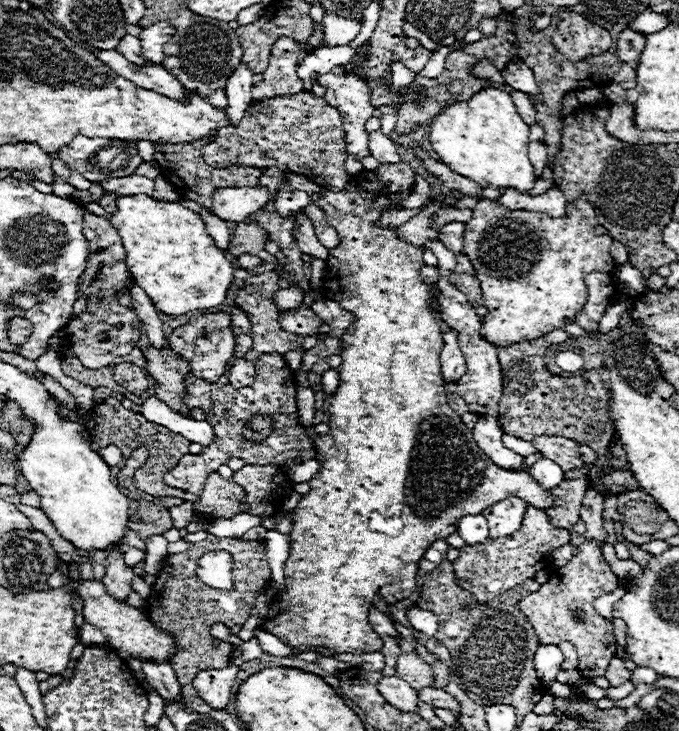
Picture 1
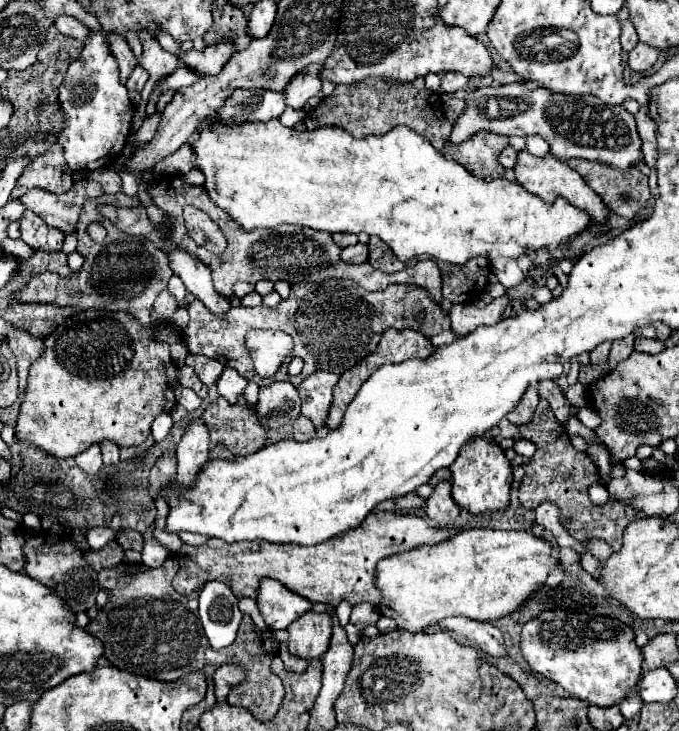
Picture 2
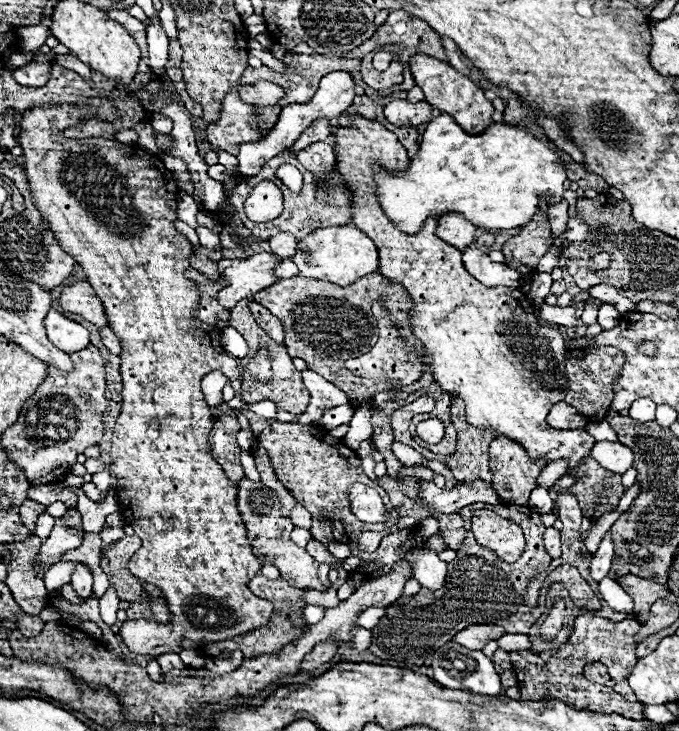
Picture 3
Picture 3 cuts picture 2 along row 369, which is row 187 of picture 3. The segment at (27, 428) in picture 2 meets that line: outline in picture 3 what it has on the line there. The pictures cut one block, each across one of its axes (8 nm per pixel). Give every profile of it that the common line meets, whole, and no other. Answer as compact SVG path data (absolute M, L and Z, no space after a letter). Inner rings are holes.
M62 104L62 106L44 106L44 108L34 108L28 110L22 118L22 132L20 132L20 146L24 148L24 170L30 182L30 190L34 194L34 204L38 206L40 214L46 218L46 222L52 226L50 230L54 230L54 236L58 238L60 246L68 252L74 254L76 262L84 268L86 280L90 282L90 286L96 290L98 298L104 304L104 310L108 314L108 322L110 328L114 330L114 334L118 334L120 344L122 344L122 362L120 362L120 374L122 374L122 412L116 420L114 426L114 438L112 438L112 464L110 464L110 472L118 478L118 508L120 514L124 514L124 522L128 526L134 528L136 536L140 536L142 540L142 548L134 552L134 556L128 562L128 568L132 570L134 576L138 576L144 583L154 584L160 588L160 592L166 598L166 604L170 608L172 614L172 622L169 624L161 624L149 619L128 619L120 626L120 636L126 642L126 646L134 652L134 654L148 654L148 656L160 656L166 652L182 652L188 648L204 648L206 644L212 642L222 642L222 640L230 640L234 636L246 634L250 630L256 630L260 626L266 626L266 622L270 620L272 614L272 604L264 598L258 598L256 594L252 594L248 590L248 582L250 578L254 578L260 572L262 562L258 562L258 558L252 554L252 546L250 540L246 536L246 526L240 518L238 506L236 506L236 494L238 488L234 486L234 482L226 476L226 472L222 470L222 466L212 458L210 452L210 442L208 442L208 434L212 430L212 414L210 414L210 406L204 402L204 394L200 392L200 380L212 372L212 370L220 370L222 374L228 376L228 380L236 380L240 378L240 364L236 362L236 358L228 356L220 344L220 332L216 326L206 324L196 320L196 310L198 310L198 290L196 284L190 282L188 278L184 278L186 268L190 266L190 252L192 252L192 244L188 242L188 238L184 234L180 234L174 228L176 222L176 206L178 206L178 188L176 182L172 180L170 170L164 168L164 162L158 160L156 156L140 150L138 146L128 146L128 144L120 144L116 140L108 140L108 138L80 138L76 140L80 148L74 148L74 140L64 138L64 130L74 126L74 104ZM152 418L160 420L160 430L158 432L150 432L148 426L152 422Z

